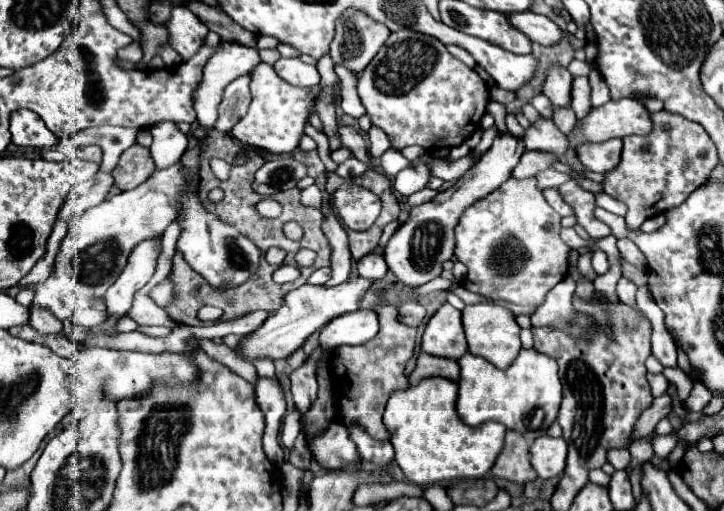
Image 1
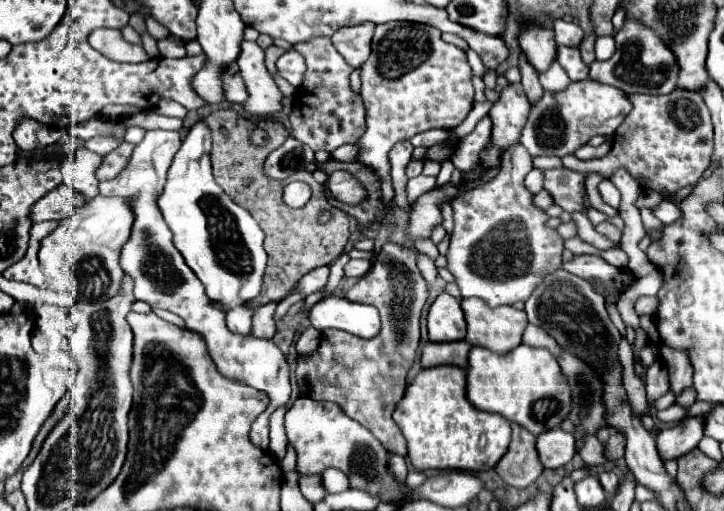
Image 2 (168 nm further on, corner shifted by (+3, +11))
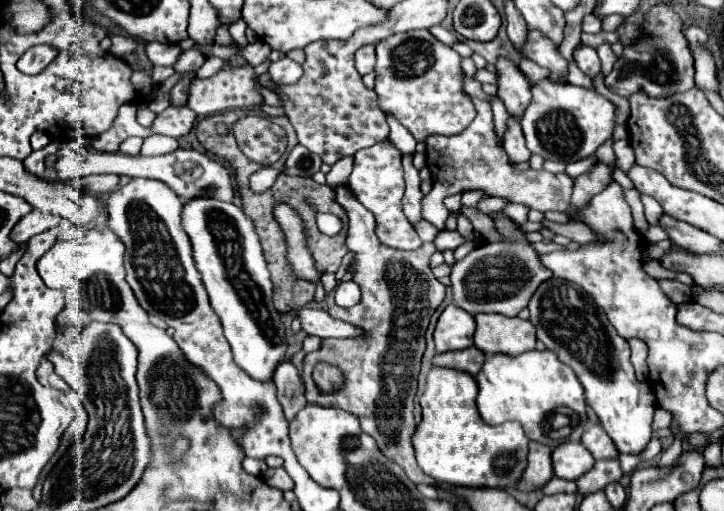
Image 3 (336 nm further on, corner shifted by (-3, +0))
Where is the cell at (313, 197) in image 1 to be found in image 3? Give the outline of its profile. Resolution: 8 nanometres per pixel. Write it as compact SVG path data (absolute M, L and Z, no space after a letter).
M345 157L339 163L335 163L331 167L331 171L327 173L327 183L331 187L339 187L339 185L347 183L347 179L351 175L351 165L353 165L353 157Z

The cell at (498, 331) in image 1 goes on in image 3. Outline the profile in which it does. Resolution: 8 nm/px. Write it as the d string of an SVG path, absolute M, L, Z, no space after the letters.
M479 313L475 315L475 347L485 351L485 355L521 355L535 349L535 327L531 321L519 317Z

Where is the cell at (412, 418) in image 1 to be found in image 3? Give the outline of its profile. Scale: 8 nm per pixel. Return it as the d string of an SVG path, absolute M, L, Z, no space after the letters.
M433 367L429 371L427 387L421 397L423 417L413 433L413 449L415 449L417 463L423 469L423 473L427 473L439 483L451 483L463 487L495 487L495 489L515 487L521 477L521 471L527 465L529 439L525 437L523 427L519 423L509 421L507 425L497 425L497 427L487 425L477 411L475 397L477 397L477 383L471 375L457 369L443 369L443 367Z

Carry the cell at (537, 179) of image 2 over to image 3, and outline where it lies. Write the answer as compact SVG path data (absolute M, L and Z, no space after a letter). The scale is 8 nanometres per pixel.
M509 203L509 205L503 209L503 213L505 213L507 217L511 217L515 223L525 223L529 209L525 209L525 207L521 207L521 205L515 205L515 203Z

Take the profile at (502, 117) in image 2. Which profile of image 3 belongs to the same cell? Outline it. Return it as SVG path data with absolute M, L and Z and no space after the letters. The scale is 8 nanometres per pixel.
M499 59L495 67L497 67L497 75L499 75L497 97L505 103L507 113L511 117L519 119L523 115L525 107L529 107L531 85L515 63L511 63L507 59Z

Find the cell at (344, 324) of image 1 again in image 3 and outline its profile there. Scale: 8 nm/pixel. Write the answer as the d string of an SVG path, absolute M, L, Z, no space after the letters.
M301 309L299 317L301 317L301 325L307 331L307 335L317 335L321 339L325 339L325 337L359 339L359 337L367 335L367 331L363 327L335 319L323 309Z

